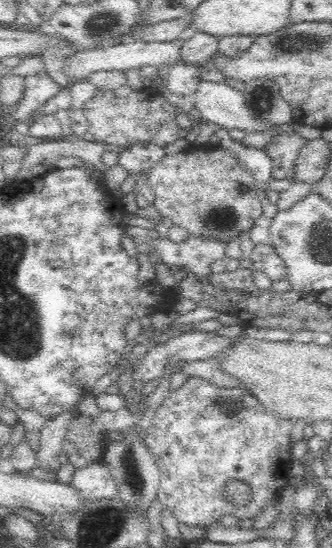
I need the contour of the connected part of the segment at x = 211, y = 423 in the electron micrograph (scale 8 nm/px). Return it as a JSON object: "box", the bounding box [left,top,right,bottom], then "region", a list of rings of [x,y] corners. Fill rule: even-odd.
{"box":[144,377,297,529],"region":[[[190,377],[182,387],[171,391],[155,411],[144,440],[160,468],[157,499],[162,509],[168,509],[176,521],[202,529],[218,523],[225,515],[254,521],[266,507],[280,499],[284,487],[292,481],[294,459],[291,445],[297,436],[292,431],[292,422],[262,406],[248,390],[218,387],[208,380]],[[231,480],[248,482],[252,487],[252,500],[248,507],[234,506],[222,498],[223,488]]]}

